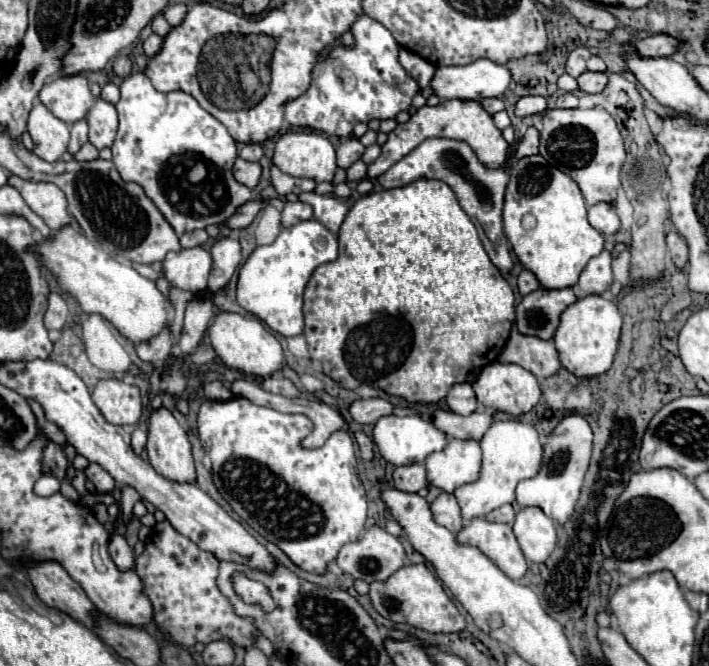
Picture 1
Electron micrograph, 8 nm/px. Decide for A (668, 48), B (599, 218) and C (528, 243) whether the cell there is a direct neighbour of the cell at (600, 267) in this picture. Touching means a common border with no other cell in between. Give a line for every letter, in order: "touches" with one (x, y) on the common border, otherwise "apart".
A: apart
B: apart
C: touches (587, 263)

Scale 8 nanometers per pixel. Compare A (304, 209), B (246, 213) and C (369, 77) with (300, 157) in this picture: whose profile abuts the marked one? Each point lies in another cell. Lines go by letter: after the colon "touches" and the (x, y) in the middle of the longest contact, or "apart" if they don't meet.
A: apart
B: apart
C: touches (315, 130)

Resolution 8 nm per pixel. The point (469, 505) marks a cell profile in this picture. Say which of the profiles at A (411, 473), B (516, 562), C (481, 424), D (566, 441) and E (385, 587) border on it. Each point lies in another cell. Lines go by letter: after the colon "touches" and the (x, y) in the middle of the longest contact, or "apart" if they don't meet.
A: apart
B: touches (476, 518)
C: touches (485, 431)
D: touches (531, 477)
E: apart

